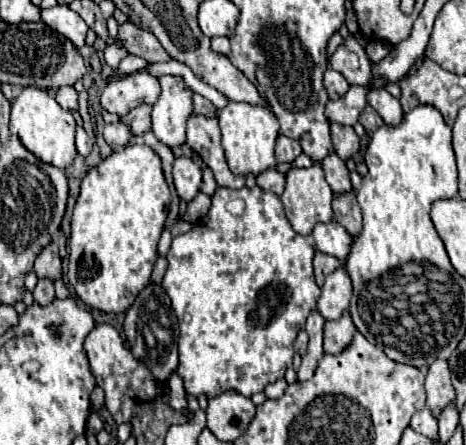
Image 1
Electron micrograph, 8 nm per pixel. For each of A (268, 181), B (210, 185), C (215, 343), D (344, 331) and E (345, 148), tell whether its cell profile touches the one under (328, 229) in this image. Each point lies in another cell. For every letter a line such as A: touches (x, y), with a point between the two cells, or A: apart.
A: apart
B: apart
C: touches (314, 242)
D: apart
E: apart

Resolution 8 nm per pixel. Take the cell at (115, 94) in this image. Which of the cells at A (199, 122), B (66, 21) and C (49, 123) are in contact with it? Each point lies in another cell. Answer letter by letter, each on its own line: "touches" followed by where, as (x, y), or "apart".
A: apart
B: apart
C: apart

